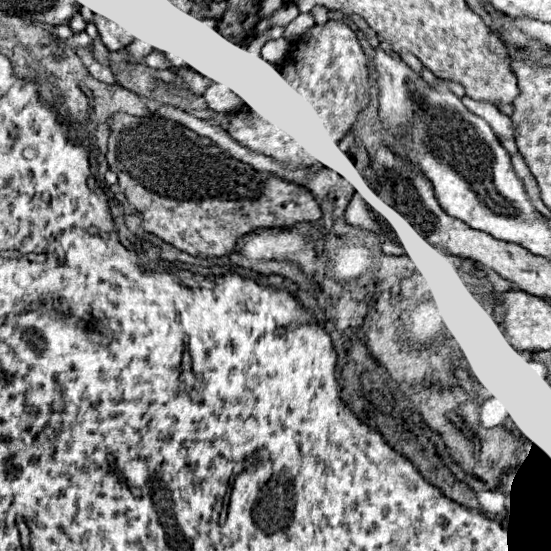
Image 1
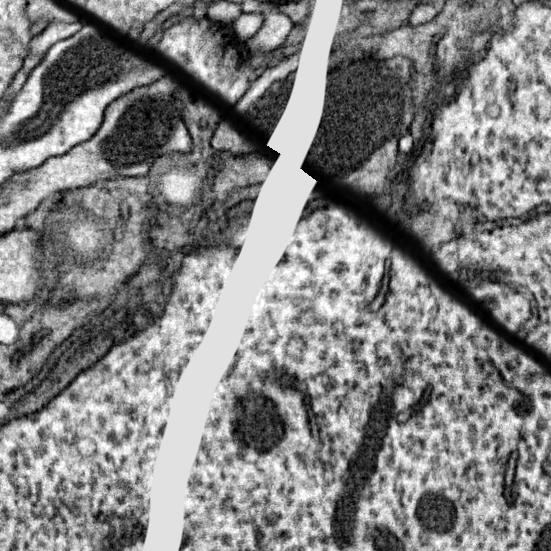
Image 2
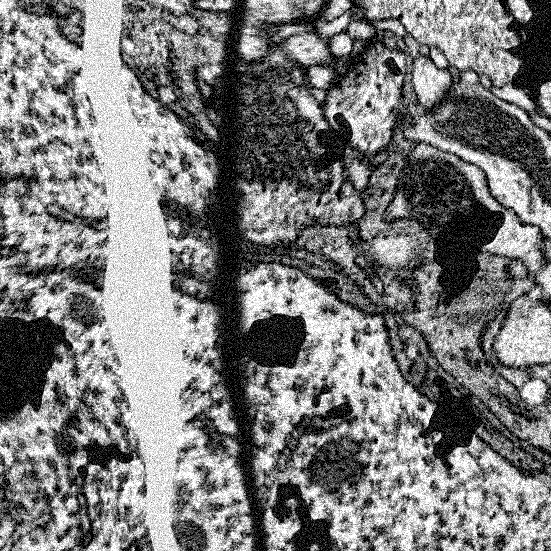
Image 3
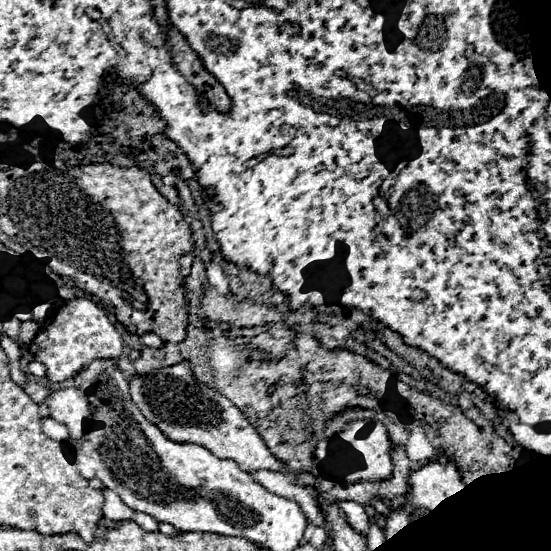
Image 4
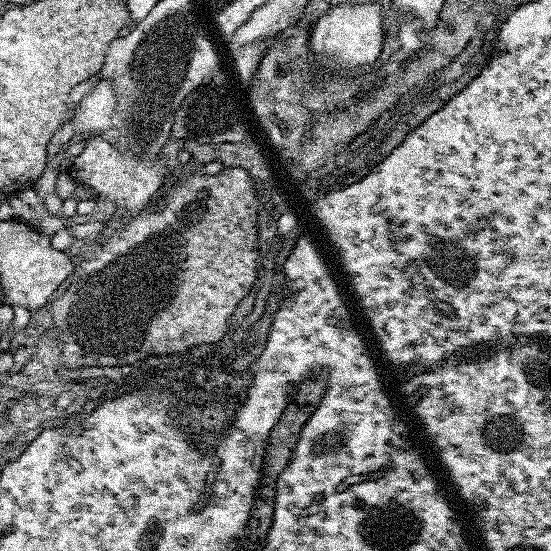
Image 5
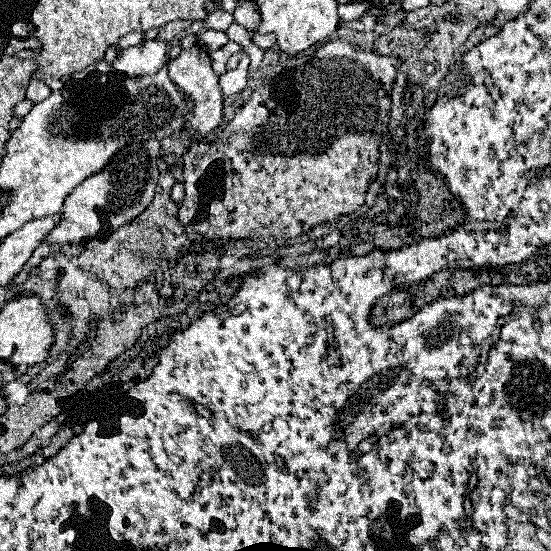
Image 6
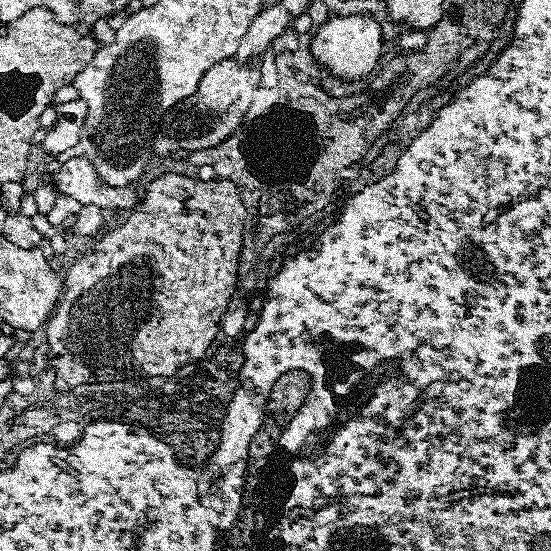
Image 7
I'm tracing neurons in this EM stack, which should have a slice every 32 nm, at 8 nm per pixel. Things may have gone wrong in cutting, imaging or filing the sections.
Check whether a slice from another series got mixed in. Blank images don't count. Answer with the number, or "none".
none

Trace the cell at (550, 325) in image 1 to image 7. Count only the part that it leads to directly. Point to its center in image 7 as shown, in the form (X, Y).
(348, 47)

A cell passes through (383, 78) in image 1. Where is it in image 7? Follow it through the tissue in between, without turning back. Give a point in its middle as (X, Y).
(65, 132)

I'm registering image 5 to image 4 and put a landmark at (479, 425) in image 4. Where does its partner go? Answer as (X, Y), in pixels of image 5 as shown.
(468, 42)

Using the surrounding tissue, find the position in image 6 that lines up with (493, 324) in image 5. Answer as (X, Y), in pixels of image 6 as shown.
(290, 508)

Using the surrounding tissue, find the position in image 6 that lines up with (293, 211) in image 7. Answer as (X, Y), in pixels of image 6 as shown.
(195, 282)

